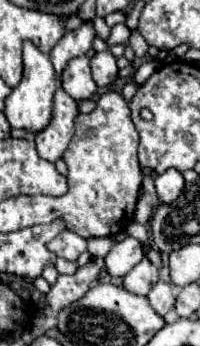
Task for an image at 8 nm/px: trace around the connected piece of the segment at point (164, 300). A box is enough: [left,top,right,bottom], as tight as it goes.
[148,281,176,315]

